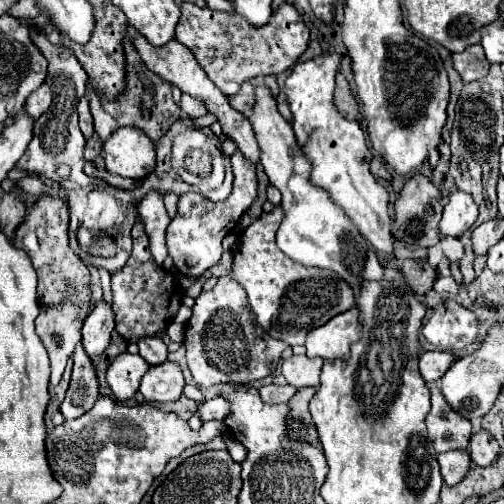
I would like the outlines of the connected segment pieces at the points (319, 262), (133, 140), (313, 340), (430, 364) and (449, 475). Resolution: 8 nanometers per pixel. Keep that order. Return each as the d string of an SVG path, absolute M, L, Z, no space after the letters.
M257 84L255 88L257 104L247 114L249 122L253 124L253 130L257 134L257 142L261 148L261 164L265 168L265 174L269 182L279 188L283 200L281 208L285 212L283 222L277 230L277 246L295 262L303 266L317 266L327 268L335 274L339 274L347 284L359 294L361 284L365 280L381 280L383 278L383 266L375 254L375 250L363 240L363 236L357 232L357 228L351 224L347 216L339 210L339 206L333 204L333 200L327 196L325 190L315 188L309 182L311 164L309 160L299 152L295 144L295 134L291 124L279 114L277 102L271 98L271 92Z
M135 126L115 130L103 144L103 150L105 150L105 156L103 156L105 166L107 166L107 172L111 174L117 174L123 178L145 178L155 170L155 146L145 136L145 132Z
M351 308L327 324L315 328L307 334L307 356L323 358L323 360L343 360L349 358L349 346L355 344L363 332L359 308Z
M423 352L419 358L419 372L423 376L423 380L427 384L437 382L447 370L449 366L455 362L455 358L449 352Z
M461 450L443 452L443 454L437 456L437 460L439 460L439 466L441 466L441 476L443 476L447 486L459 484L465 478L465 474L469 472L469 466L471 466L469 454L461 452Z

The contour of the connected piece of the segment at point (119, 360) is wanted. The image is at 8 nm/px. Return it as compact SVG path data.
M123 352L119 354L107 370L107 384L119 402L127 402L135 396L141 376L147 372L149 364L141 360L139 354Z

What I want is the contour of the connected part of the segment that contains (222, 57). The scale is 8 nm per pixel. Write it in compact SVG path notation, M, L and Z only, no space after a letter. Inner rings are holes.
M185 2L181 4L181 18L175 36L193 52L199 66L225 96L235 96L241 84L249 78L267 74L279 76L297 62L309 44L309 30L303 24L301 14L287 2L261 28L249 26L239 14L227 14L207 6L199 8Z

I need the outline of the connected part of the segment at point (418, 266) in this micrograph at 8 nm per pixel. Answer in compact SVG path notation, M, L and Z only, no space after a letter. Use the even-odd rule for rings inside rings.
M415 260L399 262L399 272L405 276L407 284L413 288L415 294L427 294L437 278L435 270L427 262L415 262Z

